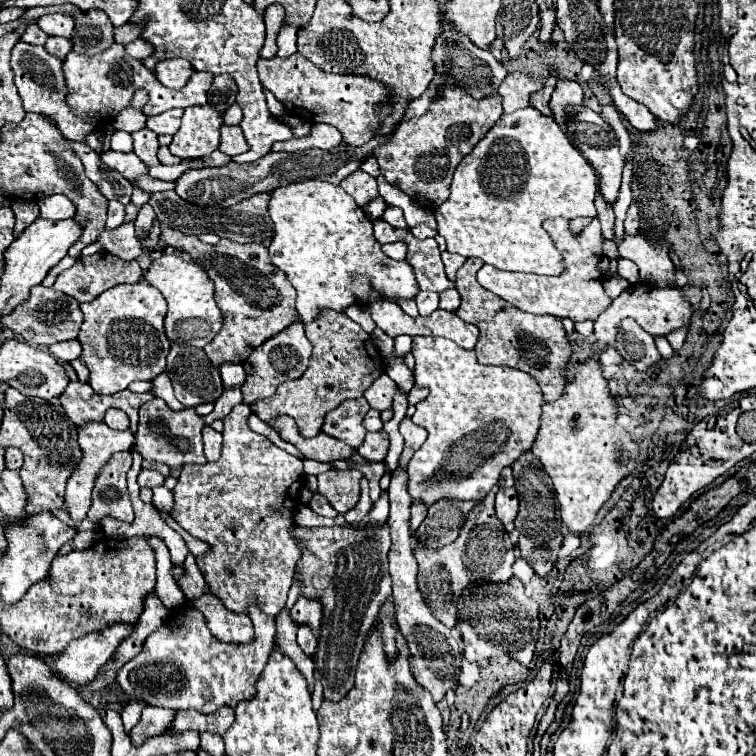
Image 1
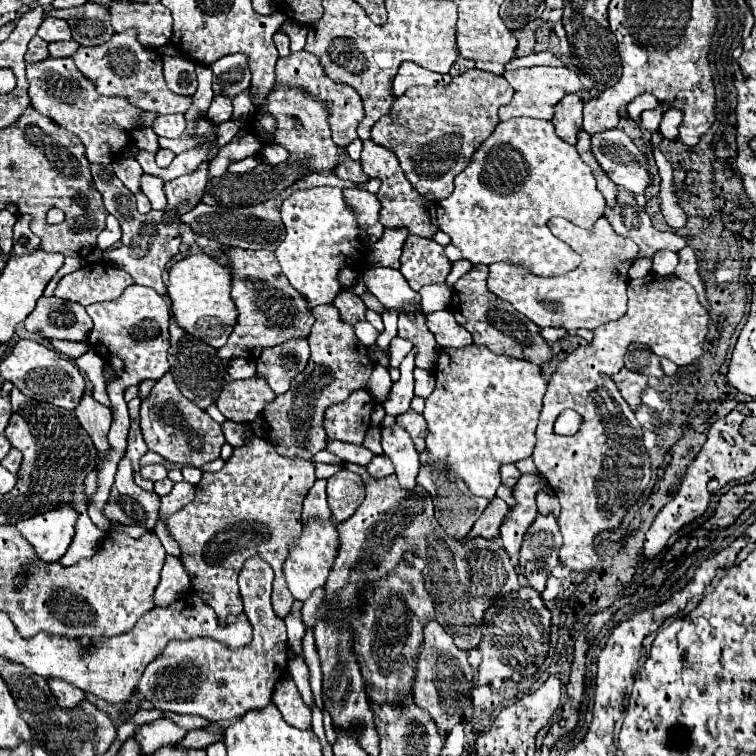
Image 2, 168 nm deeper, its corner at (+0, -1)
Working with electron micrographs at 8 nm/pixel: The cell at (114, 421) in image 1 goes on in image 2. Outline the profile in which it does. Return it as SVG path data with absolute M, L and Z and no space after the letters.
M132 284L122 292L122 296L118 300L90 304L90 306L86 306L86 312L94 320L94 328L88 334L88 342L98 354L102 354L108 360L108 366L112 366L118 376L118 380L114 380L106 388L108 396L114 404L114 422L112 422L112 428L107 437L112 454L98 464L98 488L88 502L88 514L90 514L92 522L100 530L108 532L112 522L104 516L104 506L110 496L110 488L114 484L116 466L126 454L126 438L128 438L130 429L130 417L126 402L124 402L124 386L140 384L142 380L148 379L158 381L168 372L170 364L166 360L166 352L168 352L168 338L170 338L168 336L170 306L168 306L168 300L164 296L160 296L156 290Z

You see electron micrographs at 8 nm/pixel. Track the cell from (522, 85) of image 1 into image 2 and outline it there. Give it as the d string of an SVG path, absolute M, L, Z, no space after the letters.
M534 66L534 68L516 68L516 70L506 70L504 78L510 82L514 88L514 96L510 104L500 108L500 120L510 120L518 116L526 118L542 118L542 120L552 120L554 116L554 106L566 96L566 94L582 94L586 92L580 74L570 68L550 68L550 66Z

